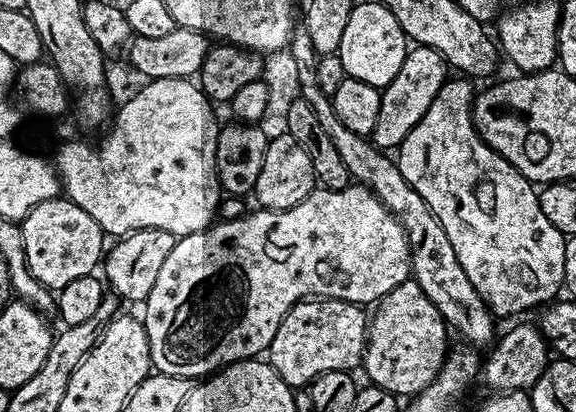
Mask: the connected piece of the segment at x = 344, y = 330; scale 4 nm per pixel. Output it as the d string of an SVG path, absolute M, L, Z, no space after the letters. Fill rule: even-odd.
M322 298L300 300L281 318L281 326L277 326L277 334L273 334L273 342L266 350L271 368L277 370L293 390L304 388L326 372L358 369L367 349L368 323L368 313L353 302Z

